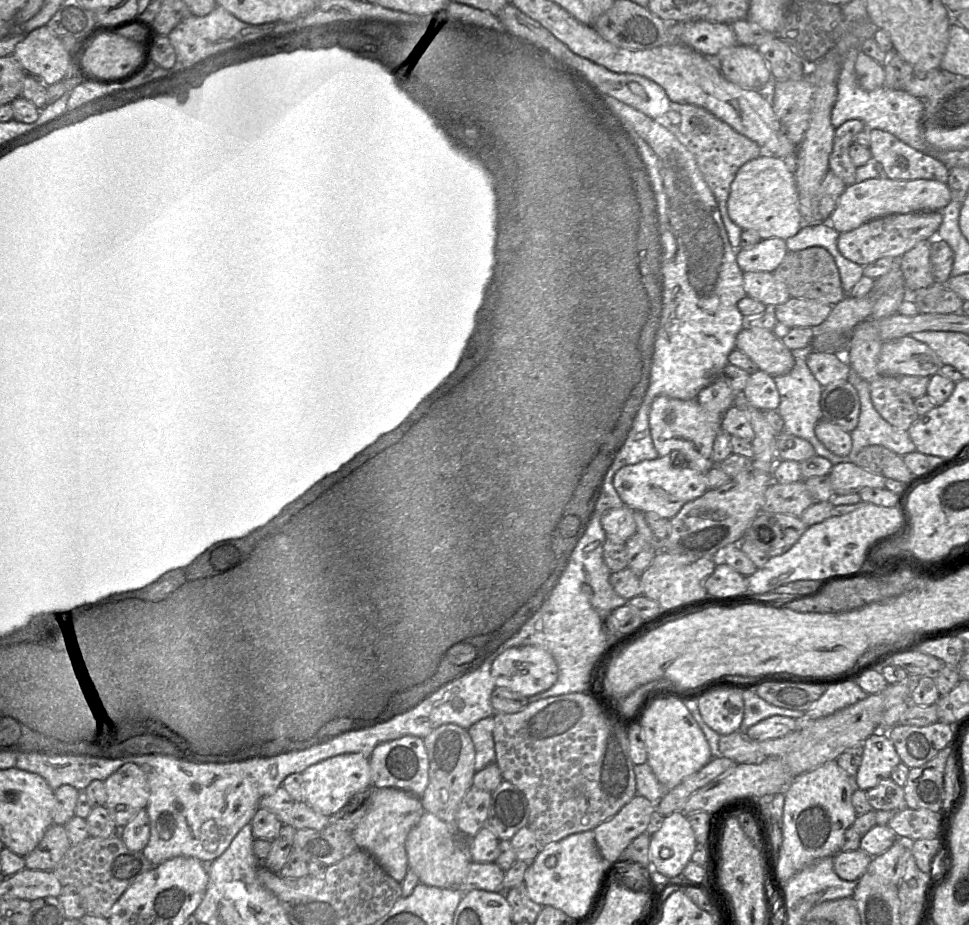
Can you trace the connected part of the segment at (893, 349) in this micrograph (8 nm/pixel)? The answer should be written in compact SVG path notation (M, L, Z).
M907 335L882 343L877 372L887 376L931 377L942 365L938 355L927 344Z

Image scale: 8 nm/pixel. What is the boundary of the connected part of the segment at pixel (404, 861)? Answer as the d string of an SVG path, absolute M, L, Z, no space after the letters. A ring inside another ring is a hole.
M396 788L374 789L366 815L351 831L358 850L371 854L392 878L401 883L409 870L405 841L424 812L417 796Z

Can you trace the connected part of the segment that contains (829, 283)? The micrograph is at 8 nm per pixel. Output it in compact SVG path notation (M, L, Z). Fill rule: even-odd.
M815 246L800 251L787 251L773 273L785 284L791 297L817 300L833 306L846 296L834 258L823 247Z

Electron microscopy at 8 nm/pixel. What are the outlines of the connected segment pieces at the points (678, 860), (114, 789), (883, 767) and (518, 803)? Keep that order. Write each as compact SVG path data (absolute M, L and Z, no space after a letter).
M675 811L664 817L661 827L650 838L650 865L668 878L677 877L691 860L696 845L687 816Z
M134 763L118 768L105 781L105 806L118 828L123 828L149 800L149 784L144 771Z
M879 731L864 741L862 763L855 777L856 788L867 791L891 776L901 763L887 732Z
M505 780L491 795L486 825L500 841L511 840L521 828L528 826L529 807L526 797L516 786Z

